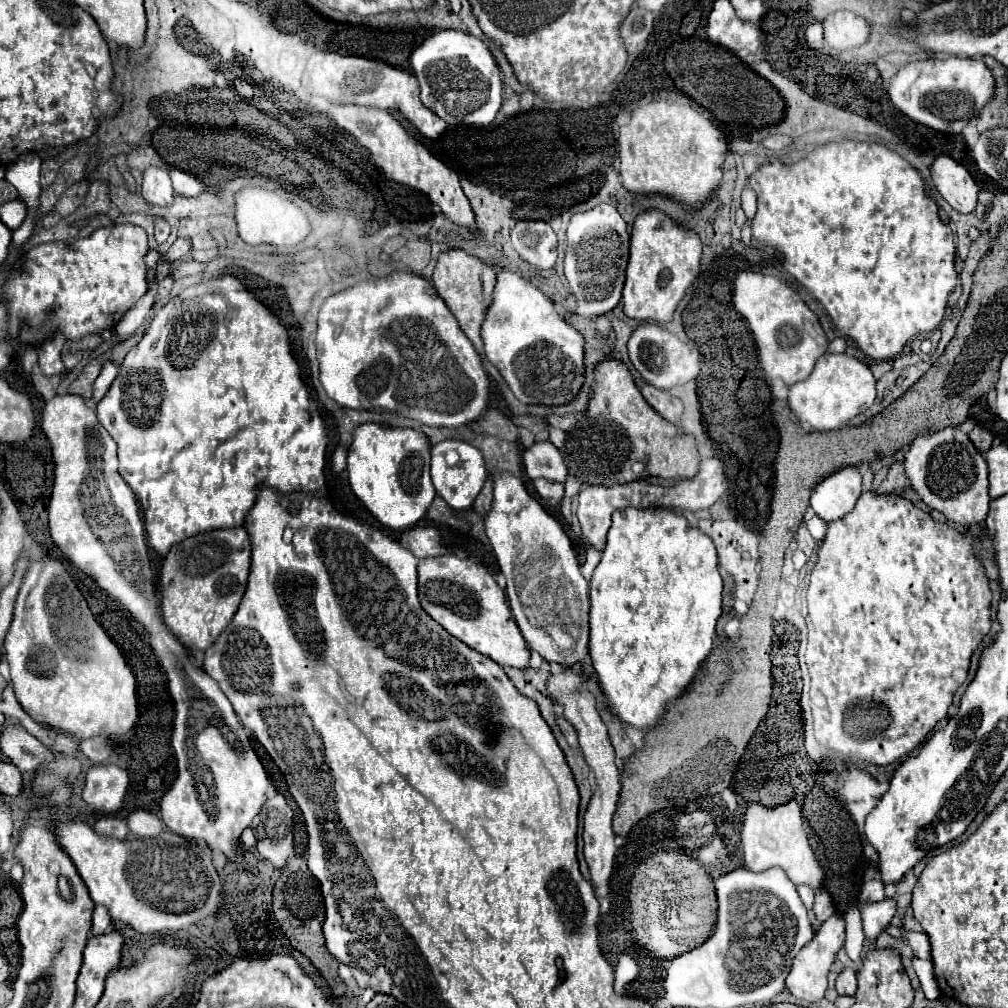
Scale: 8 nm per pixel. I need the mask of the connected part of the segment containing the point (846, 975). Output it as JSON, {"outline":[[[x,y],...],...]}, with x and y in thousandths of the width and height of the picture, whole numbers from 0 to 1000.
{"outline":[[[837,961],[829,971],[829,983],[831,987],[847,987],[851,979],[851,969],[847,961]]]}

